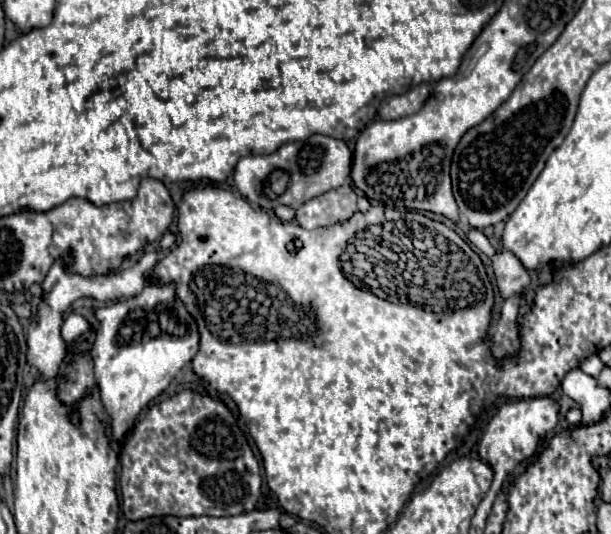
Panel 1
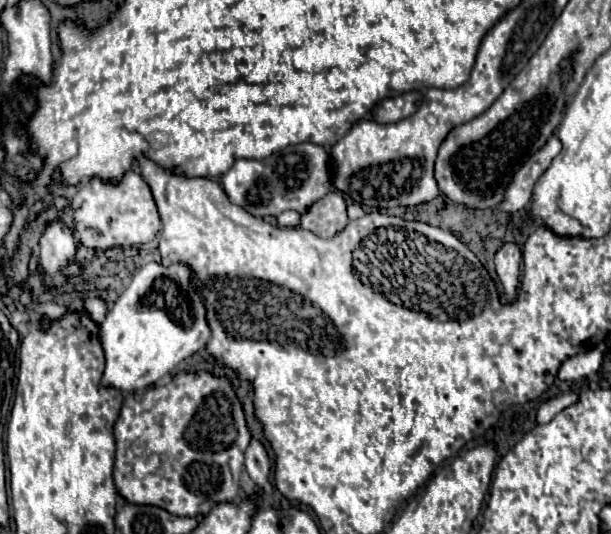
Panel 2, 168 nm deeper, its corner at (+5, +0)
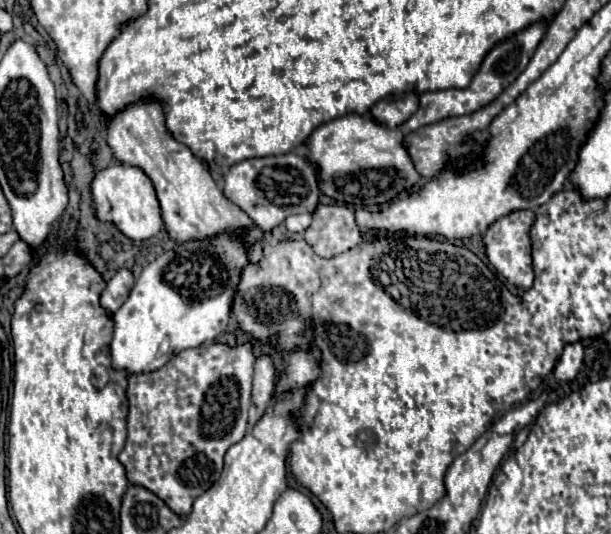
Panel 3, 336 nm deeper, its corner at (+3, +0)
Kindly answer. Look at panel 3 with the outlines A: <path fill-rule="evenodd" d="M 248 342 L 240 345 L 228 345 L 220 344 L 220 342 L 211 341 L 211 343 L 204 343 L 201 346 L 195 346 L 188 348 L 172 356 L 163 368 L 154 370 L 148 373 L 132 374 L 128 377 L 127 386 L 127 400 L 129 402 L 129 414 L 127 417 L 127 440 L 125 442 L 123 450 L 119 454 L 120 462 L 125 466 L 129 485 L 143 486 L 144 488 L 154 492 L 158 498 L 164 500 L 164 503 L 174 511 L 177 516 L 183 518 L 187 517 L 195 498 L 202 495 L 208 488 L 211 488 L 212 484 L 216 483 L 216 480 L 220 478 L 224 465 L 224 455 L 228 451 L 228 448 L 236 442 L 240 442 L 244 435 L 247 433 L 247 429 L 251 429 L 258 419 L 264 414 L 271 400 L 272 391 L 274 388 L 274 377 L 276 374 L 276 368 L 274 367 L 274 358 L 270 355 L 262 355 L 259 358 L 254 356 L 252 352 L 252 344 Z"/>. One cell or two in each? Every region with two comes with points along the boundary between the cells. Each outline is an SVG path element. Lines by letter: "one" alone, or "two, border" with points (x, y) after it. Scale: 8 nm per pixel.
A: two, border (256, 357), (252, 370), (252, 385), (250, 388), (250, 403), (246, 425), (248, 427)

